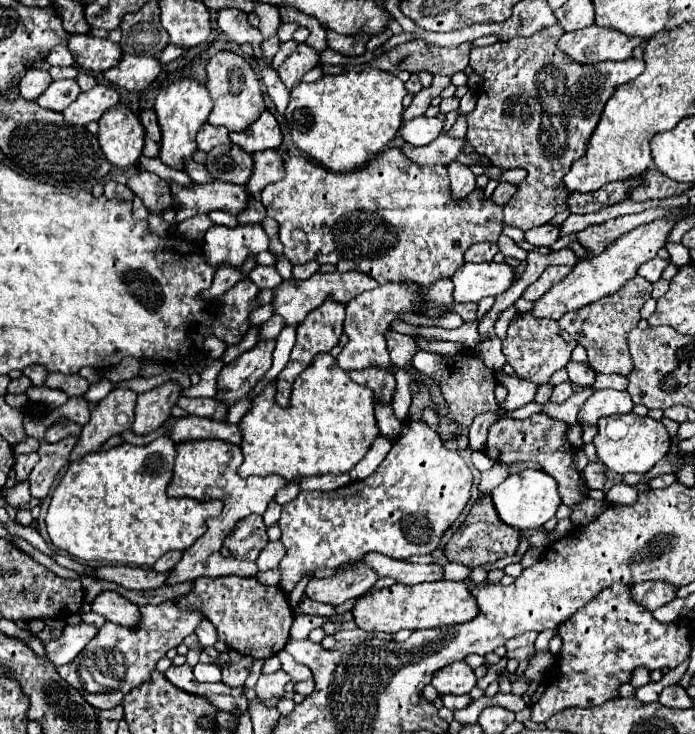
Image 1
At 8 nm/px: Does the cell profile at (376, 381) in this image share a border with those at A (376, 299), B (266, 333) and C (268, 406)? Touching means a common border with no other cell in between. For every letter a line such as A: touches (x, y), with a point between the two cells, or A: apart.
A: touches (373, 367)
B: apart
C: touches (362, 386)

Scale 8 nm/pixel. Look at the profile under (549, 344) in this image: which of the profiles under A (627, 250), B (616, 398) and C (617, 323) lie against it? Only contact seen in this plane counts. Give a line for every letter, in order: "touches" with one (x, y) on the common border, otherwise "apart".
A: touches (542, 317)
B: apart
C: touches (567, 332)

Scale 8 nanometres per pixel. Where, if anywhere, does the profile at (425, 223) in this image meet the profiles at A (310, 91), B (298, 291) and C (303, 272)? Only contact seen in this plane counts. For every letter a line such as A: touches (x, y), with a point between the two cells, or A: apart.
A: touches (349, 170)
B: touches (359, 272)
C: touches (307, 262)

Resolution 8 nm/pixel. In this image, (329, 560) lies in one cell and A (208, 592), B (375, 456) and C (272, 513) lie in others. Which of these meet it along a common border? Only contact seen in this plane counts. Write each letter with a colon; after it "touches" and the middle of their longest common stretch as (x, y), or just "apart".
A: touches (282, 590)
B: touches (378, 465)
C: touches (280, 514)

